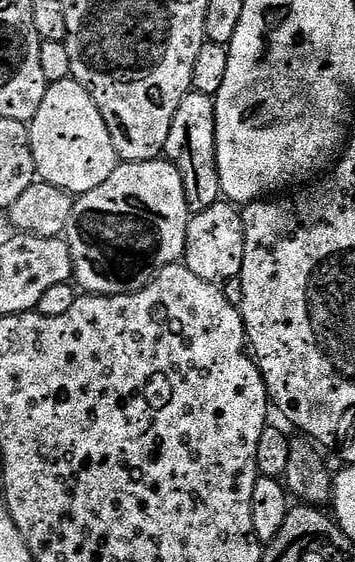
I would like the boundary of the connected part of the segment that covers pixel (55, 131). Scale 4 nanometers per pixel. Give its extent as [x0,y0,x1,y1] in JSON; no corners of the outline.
[29,78,121,194]

